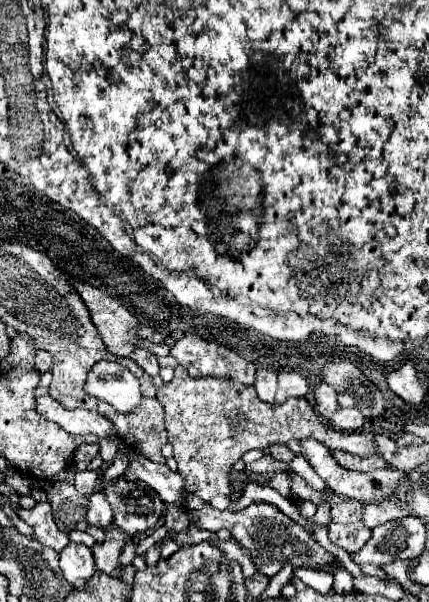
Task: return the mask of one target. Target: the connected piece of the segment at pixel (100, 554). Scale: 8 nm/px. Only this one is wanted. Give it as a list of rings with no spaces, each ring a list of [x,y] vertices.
[[[117,528],[107,530],[107,538],[103,544],[93,546],[93,556],[95,556],[95,566],[97,570],[121,578],[121,564],[119,564],[119,554],[125,544],[125,534]]]

